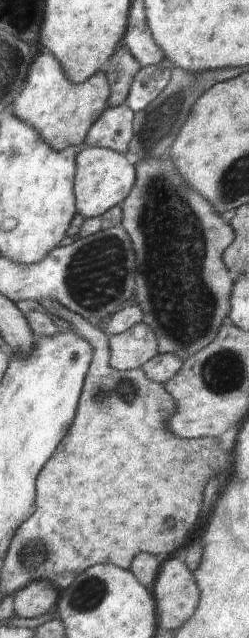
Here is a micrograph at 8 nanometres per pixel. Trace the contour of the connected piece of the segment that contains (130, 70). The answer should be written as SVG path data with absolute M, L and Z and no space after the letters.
M126 47L114 50L106 69L104 69L110 86L108 107L114 107L125 102L131 83L140 68L140 62Z

